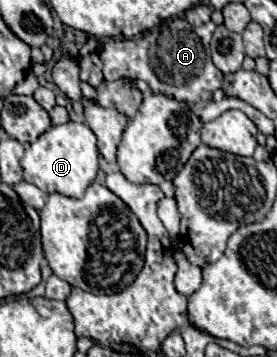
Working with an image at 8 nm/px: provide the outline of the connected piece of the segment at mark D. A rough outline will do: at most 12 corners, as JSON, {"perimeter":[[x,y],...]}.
{"perimeter":[[67,122],[27,144],[25,182],[81,198],[99,170],[97,138]]}

